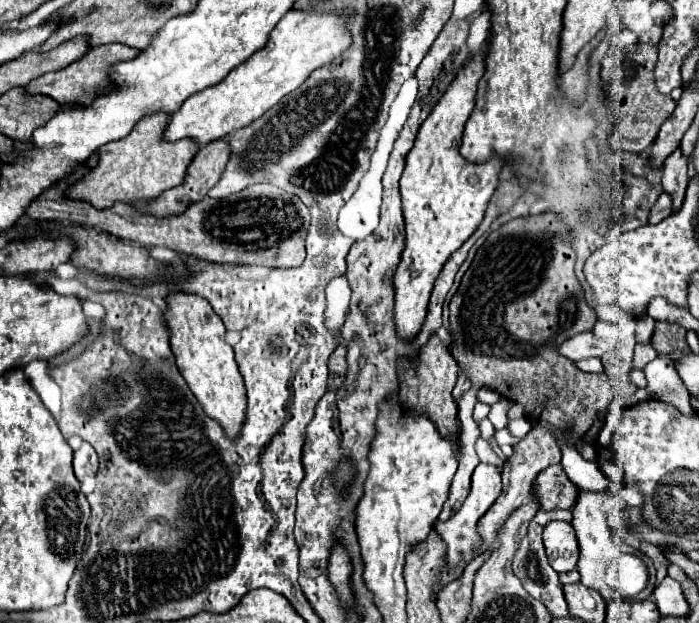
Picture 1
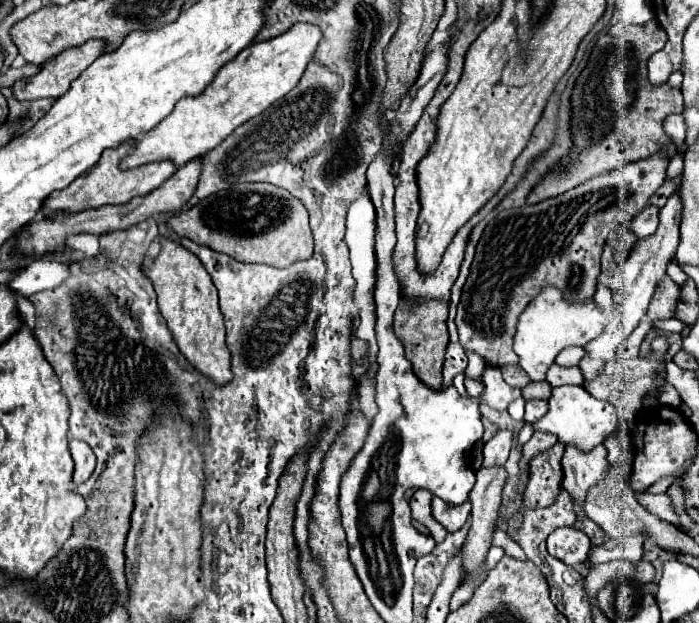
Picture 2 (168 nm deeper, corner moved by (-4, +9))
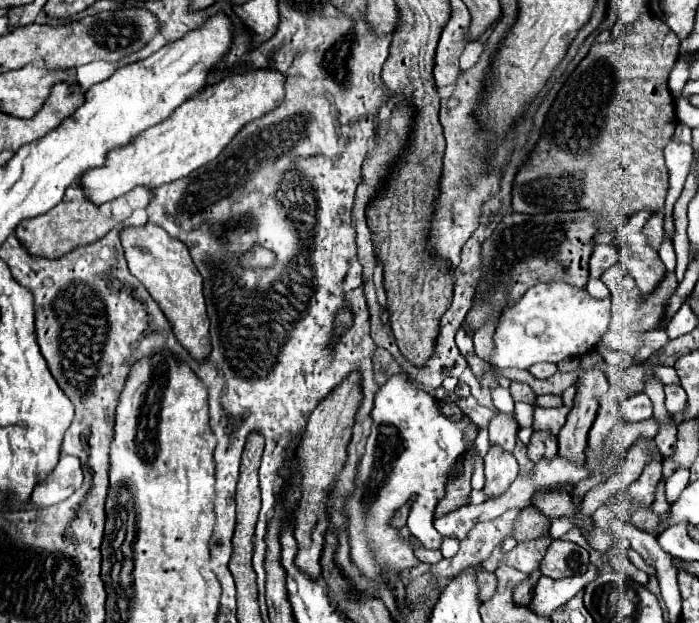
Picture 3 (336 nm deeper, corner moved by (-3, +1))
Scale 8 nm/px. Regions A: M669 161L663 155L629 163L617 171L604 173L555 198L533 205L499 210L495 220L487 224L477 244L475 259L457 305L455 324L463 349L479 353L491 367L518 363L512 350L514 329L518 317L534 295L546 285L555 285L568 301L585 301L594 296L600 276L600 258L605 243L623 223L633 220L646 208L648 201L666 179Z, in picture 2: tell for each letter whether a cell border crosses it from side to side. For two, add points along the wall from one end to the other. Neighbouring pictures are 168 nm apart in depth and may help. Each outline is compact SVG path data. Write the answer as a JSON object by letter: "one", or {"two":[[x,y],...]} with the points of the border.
{"A":"one"}

